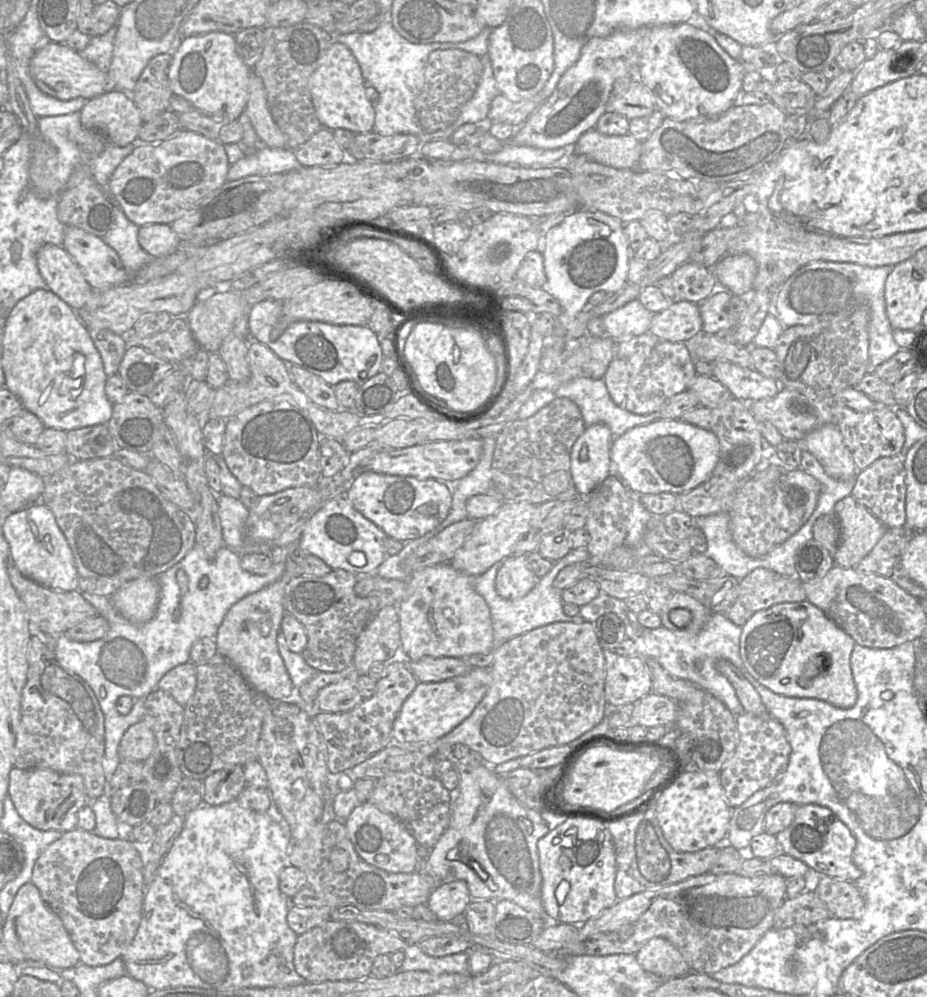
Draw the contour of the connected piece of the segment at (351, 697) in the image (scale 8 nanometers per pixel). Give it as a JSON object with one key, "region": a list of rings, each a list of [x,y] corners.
{"region":[[[347,677],[323,687],[314,701],[317,711],[341,713],[352,710],[363,701],[355,677]]]}

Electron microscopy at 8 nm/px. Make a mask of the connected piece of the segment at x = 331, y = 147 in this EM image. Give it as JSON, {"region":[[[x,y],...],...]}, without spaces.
{"region":[[[324,127],[294,151],[303,167],[337,166],[346,154],[346,150],[337,143],[333,131]]]}

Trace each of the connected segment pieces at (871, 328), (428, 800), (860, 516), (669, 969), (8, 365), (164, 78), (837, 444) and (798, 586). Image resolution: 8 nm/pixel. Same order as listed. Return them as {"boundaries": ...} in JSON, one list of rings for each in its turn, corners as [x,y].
{"boundaries":[[[[812,261],[794,272],[775,292],[773,312],[769,312],[752,347],[774,349],[784,329],[797,325],[811,325],[832,319],[844,319],[857,307],[868,307],[868,355],[873,367],[889,360],[902,350],[893,338],[893,328],[885,307],[885,282],[893,266],[867,267],[857,263]]],[[[419,770],[391,772],[376,781],[367,800],[380,811],[398,818],[410,829],[420,848],[430,850],[450,822],[451,793],[439,778],[426,777]]],[[[851,495],[835,504],[834,513],[840,526],[840,541],[833,554],[834,563],[843,568],[854,568],[888,528]]],[[[661,937],[651,939],[635,955],[643,970],[663,980],[682,977],[691,972],[680,951]]],[[[38,289],[21,299],[6,319],[2,340],[2,367],[5,387],[16,395],[24,408],[35,414],[45,427],[70,431],[87,426],[107,424],[113,404],[105,392],[107,375],[103,361],[88,328],[80,321],[78,311],[49,289]]],[[[173,53],[154,56],[142,71],[133,91],[130,93],[144,122],[169,109],[173,91],[168,78],[168,70],[172,58]]],[[[834,423],[811,431],[797,442],[801,451],[807,450],[816,457],[829,476],[838,480],[856,480],[859,470]]],[[[757,568],[739,582],[738,596],[725,615],[742,627],[760,610],[784,602],[806,600],[802,582],[773,570]]]]}

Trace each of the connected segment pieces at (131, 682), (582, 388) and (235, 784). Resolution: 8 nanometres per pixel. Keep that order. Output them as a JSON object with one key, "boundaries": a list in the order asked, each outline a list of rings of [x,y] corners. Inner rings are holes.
{"boundaries":[[[[194,545],[184,558],[157,577],[160,597],[154,617],[144,624],[133,624],[114,607],[111,597],[81,592],[98,614],[109,623],[107,633],[90,642],[71,640],[65,634],[57,637],[54,655],[66,669],[82,677],[94,692],[104,715],[105,748],[102,766],[106,781],[111,779],[120,758],[118,746],[125,731],[142,720],[144,698],[157,688],[159,680],[174,667],[190,661],[193,644],[204,637],[215,638],[228,610],[245,596],[276,582],[286,571],[285,562],[273,564],[264,575],[252,574],[240,566],[243,553],[223,545],[213,560],[208,560],[203,550]],[[202,577],[208,578],[204,589],[199,587]],[[120,696],[131,696],[134,705],[127,715],[116,710]]],[[[577,377],[562,384],[554,392],[556,397],[565,397],[577,404],[586,428],[594,424],[605,424],[611,430],[614,437],[621,436],[633,427],[645,425],[658,419],[657,412],[647,415],[638,415],[615,404],[607,390],[603,378],[592,379],[589,377]]],[[[241,765],[218,770],[203,780],[203,801],[209,806],[235,800],[246,786]]]]}

